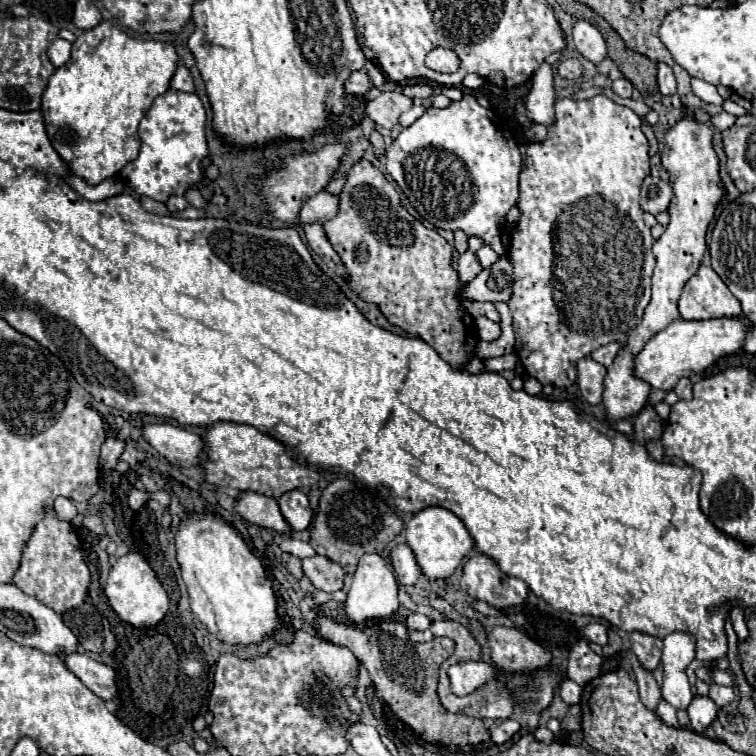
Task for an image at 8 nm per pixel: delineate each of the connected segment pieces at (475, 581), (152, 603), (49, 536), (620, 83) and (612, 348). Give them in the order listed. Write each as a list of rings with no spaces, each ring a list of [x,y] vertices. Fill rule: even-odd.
[[[474,554],[464,564],[460,584],[474,600],[488,602],[496,608],[518,606],[528,596],[528,586],[520,578],[500,572],[500,568],[484,554]]]
[[[128,552],[118,558],[118,562],[110,568],[108,574],[108,584],[104,588],[110,606],[114,612],[128,624],[142,628],[142,626],[154,626],[162,622],[162,618],[170,610],[170,600],[168,594],[162,586],[162,582],[156,578],[154,570],[148,566],[146,558],[138,552]]]
[[[50,508],[44,510],[44,518],[36,524],[32,538],[28,540],[20,568],[14,574],[14,584],[28,596],[40,600],[44,606],[58,614],[80,606],[86,598],[90,584],[90,570],[82,556],[82,542],[70,522],[62,522]]]
[[[626,78],[614,80],[610,88],[612,88],[618,96],[622,96],[622,98],[630,98],[630,96],[632,96],[632,84],[630,84]]]
[[[612,342],[612,344],[600,346],[598,350],[594,350],[594,352],[590,354],[590,358],[596,360],[596,362],[600,362],[602,366],[610,366],[612,360],[614,360],[614,356],[618,354],[618,350],[620,350],[620,344],[618,344],[618,342]]]

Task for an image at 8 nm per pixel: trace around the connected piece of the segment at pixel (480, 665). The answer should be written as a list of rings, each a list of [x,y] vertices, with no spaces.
[[[486,660],[458,662],[448,668],[448,678],[452,692],[458,696],[466,696],[496,678],[496,664]]]

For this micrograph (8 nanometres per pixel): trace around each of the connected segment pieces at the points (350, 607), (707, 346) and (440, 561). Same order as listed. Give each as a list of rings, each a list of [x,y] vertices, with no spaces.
[[[364,554],[354,572],[348,598],[344,602],[344,612],[350,622],[366,624],[372,618],[388,618],[398,610],[398,582],[392,568],[380,554]]]
[[[744,316],[712,318],[712,320],[674,320],[664,330],[654,334],[644,350],[636,356],[636,376],[660,390],[672,390],[682,376],[702,374],[718,358],[744,350],[748,324]]]
[[[430,506],[430,508],[424,508],[418,514],[414,514],[412,520],[406,524],[404,532],[406,532],[406,544],[412,548],[412,552],[416,556],[416,564],[420,566],[420,572],[428,580],[444,580],[444,578],[452,576],[454,570],[460,566],[462,558],[474,546],[462,520],[442,506]]]

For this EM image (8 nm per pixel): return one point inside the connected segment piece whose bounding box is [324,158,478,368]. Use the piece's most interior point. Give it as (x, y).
(396, 262)

